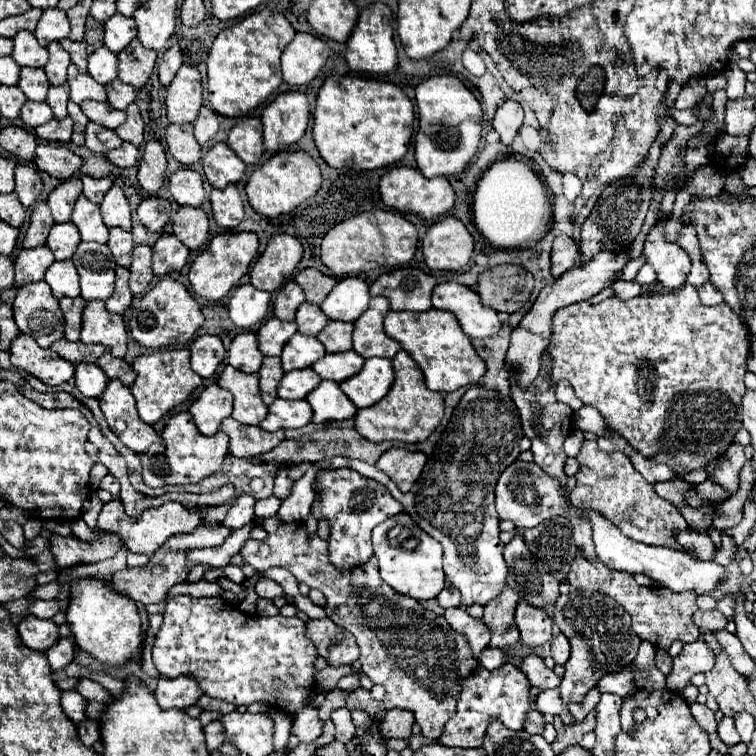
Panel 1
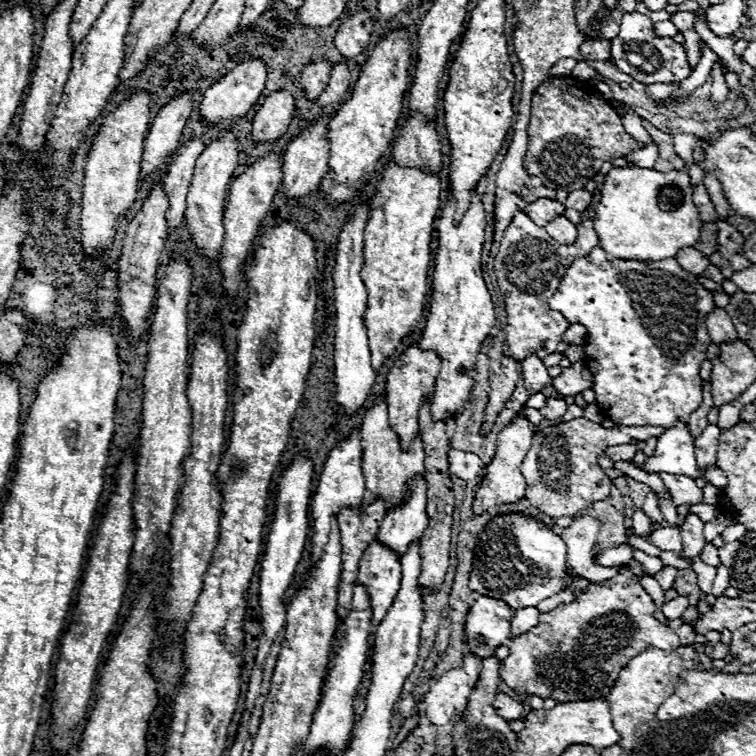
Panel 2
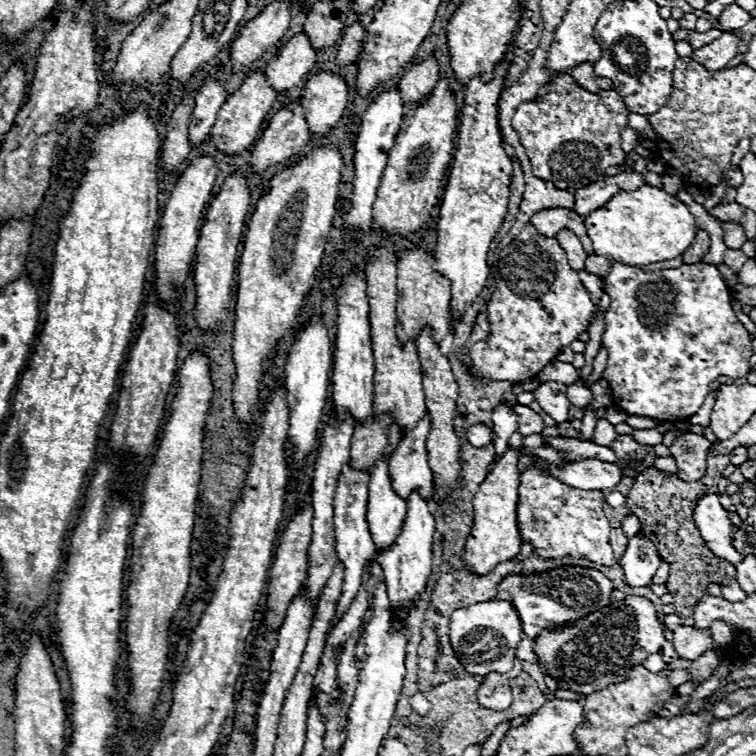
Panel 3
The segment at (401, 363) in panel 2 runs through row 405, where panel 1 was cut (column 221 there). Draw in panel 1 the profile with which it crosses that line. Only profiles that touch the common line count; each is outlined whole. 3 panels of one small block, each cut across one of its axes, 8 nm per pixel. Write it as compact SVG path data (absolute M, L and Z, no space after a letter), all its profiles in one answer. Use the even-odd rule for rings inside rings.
M210 384L190 406L190 414L198 430L204 436L212 436L220 430L220 422L232 414L232 394L218 384Z

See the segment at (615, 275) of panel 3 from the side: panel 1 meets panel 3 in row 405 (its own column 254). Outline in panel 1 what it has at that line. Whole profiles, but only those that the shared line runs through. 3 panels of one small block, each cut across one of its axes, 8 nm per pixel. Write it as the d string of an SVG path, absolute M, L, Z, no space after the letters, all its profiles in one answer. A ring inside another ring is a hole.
M174 596L166 602L164 624L154 640L154 666L160 676L176 678L176 676L194 676L202 694L212 696L216 700L226 700L236 706L262 702L268 706L278 706L286 710L292 720L292 736L300 742L316 742L324 732L324 720L318 716L318 708L310 704L310 696L316 690L316 668L314 660L318 658L316 646L308 640L306 622L300 618L286 618L282 614L276 616L260 616L260 614L242 614L236 606L224 602L222 598L192 598L192 596Z

